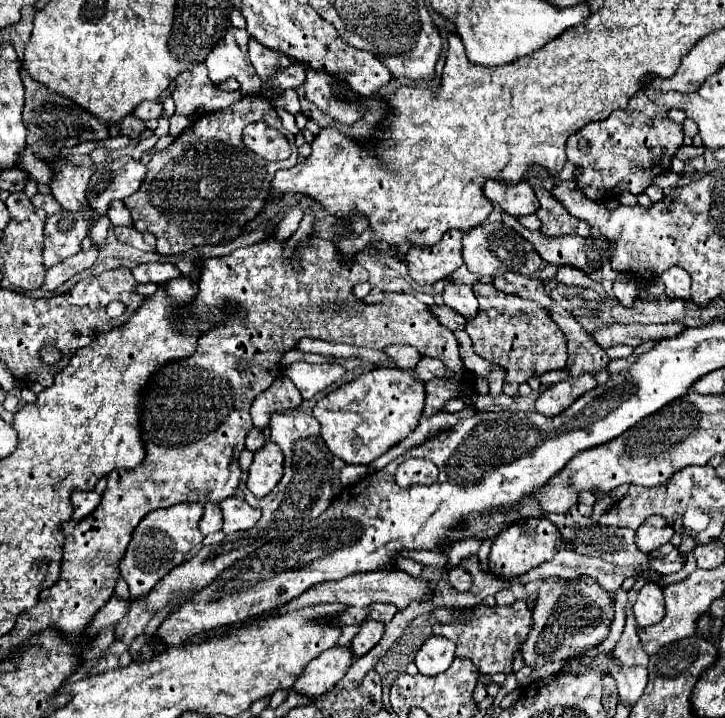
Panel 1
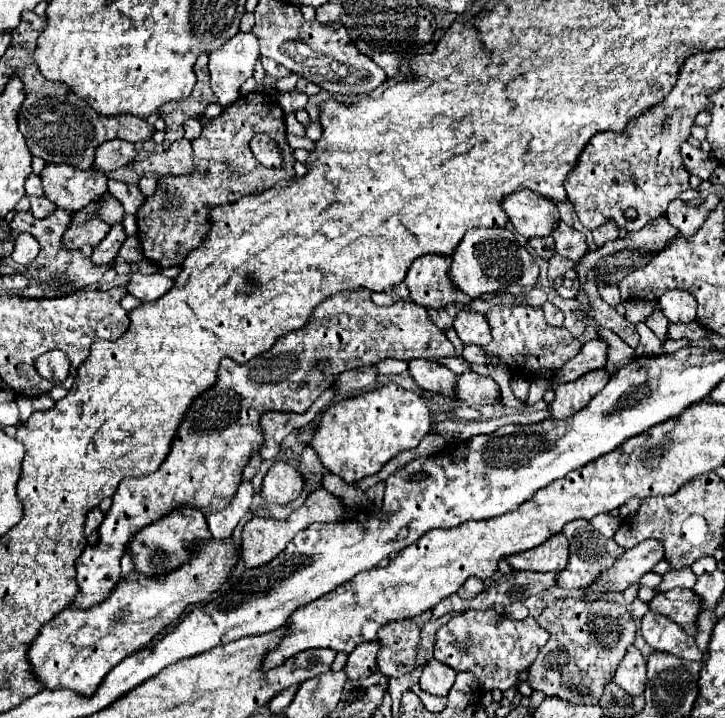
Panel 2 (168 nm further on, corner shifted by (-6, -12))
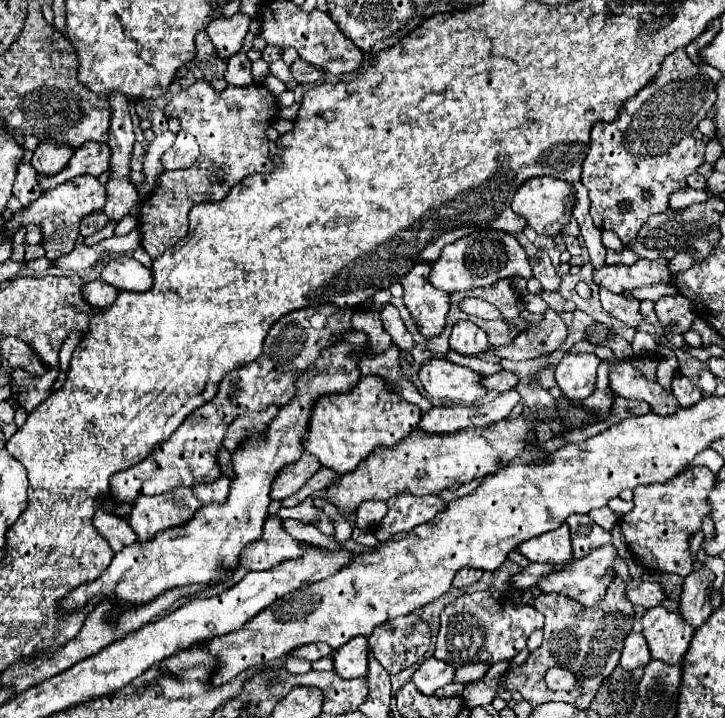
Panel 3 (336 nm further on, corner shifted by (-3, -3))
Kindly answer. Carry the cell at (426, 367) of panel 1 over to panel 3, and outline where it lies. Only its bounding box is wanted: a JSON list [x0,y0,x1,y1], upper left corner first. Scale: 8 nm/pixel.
[481,371,519,393]

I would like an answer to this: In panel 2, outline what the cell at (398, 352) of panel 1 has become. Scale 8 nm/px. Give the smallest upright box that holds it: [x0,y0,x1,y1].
[410,360,456,398]

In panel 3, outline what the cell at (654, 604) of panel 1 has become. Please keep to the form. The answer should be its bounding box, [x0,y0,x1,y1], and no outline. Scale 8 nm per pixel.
[641,607,695,663]

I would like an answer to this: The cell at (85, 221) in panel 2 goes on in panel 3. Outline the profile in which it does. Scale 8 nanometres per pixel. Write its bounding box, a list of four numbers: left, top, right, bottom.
[79,213,107,237]

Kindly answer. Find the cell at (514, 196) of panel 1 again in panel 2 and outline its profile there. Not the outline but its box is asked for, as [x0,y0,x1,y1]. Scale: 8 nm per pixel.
[502,190,560,238]

